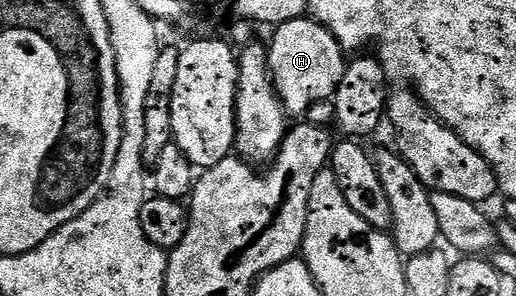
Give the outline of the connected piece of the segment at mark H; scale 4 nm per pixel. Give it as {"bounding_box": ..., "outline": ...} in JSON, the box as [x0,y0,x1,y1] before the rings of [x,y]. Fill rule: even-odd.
{"bounding_box":[267,17,346,116],"outline":[[[311,17],[286,21],[275,28],[271,35],[272,43],[267,44],[267,49],[273,88],[283,101],[284,110],[289,116],[307,116],[311,107],[327,103],[335,96],[344,76],[346,52],[334,33],[330,33],[330,29]]]}

